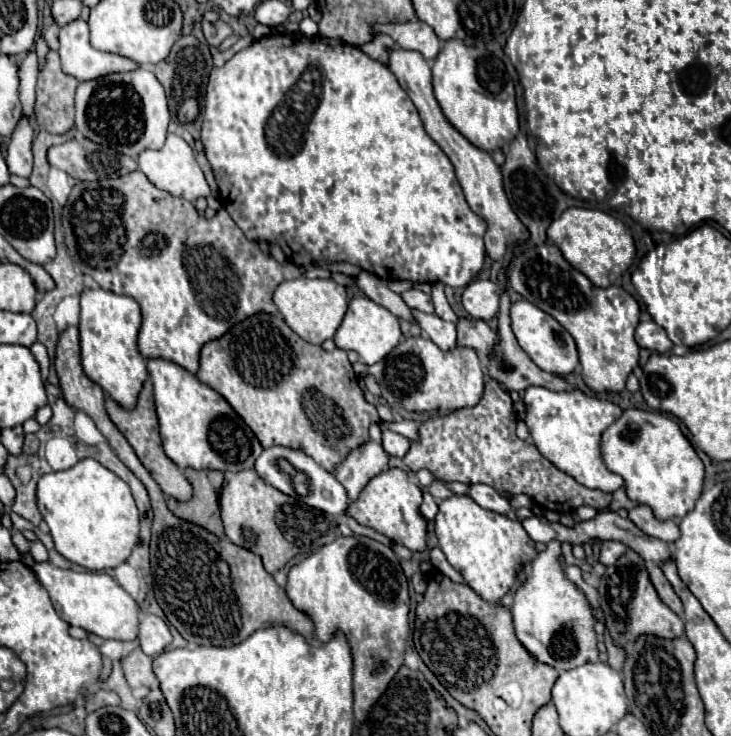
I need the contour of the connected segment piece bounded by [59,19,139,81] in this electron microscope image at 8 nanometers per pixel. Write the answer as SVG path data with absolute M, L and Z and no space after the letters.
M75 19L61 27L59 43L61 67L77 81L91 81L95 77L105 77L107 73L127 73L139 69L135 61L123 55L93 49L89 43L89 27L83 19Z

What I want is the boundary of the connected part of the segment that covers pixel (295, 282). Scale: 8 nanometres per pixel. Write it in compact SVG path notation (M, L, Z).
M299 277L299 279L291 279L291 281L283 281L273 295L273 301L279 309L279 313L283 315L285 323L305 341L313 343L313 345L321 345L325 339L333 339L335 331L339 329L345 313L347 313L347 289L339 283L335 283L333 279L307 279L307 277Z

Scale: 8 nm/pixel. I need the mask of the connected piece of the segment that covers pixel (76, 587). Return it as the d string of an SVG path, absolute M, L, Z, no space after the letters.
M35 563L33 573L47 589L59 617L69 625L81 627L87 633L99 635L103 639L133 641L137 637L137 603L119 583L115 583L111 575L93 571L65 571L49 563Z

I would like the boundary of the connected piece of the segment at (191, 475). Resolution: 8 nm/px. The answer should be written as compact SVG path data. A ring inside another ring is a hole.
M185 469L183 471L187 481L193 485L193 497L187 503L179 503L175 499L167 499L167 505L171 513L175 513L179 519L191 521L217 537L223 537L223 523L219 517L219 489L223 485L223 473L221 471L195 471Z

